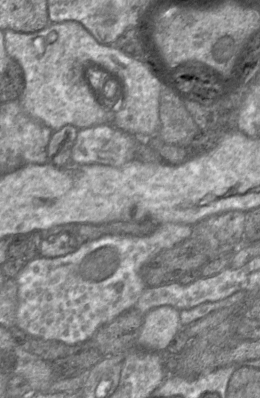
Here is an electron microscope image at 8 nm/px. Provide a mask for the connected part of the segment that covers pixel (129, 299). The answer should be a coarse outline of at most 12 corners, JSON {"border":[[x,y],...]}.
{"border":[[193,226],[105,234],[16,277],[16,328],[69,347],[133,309]]}

